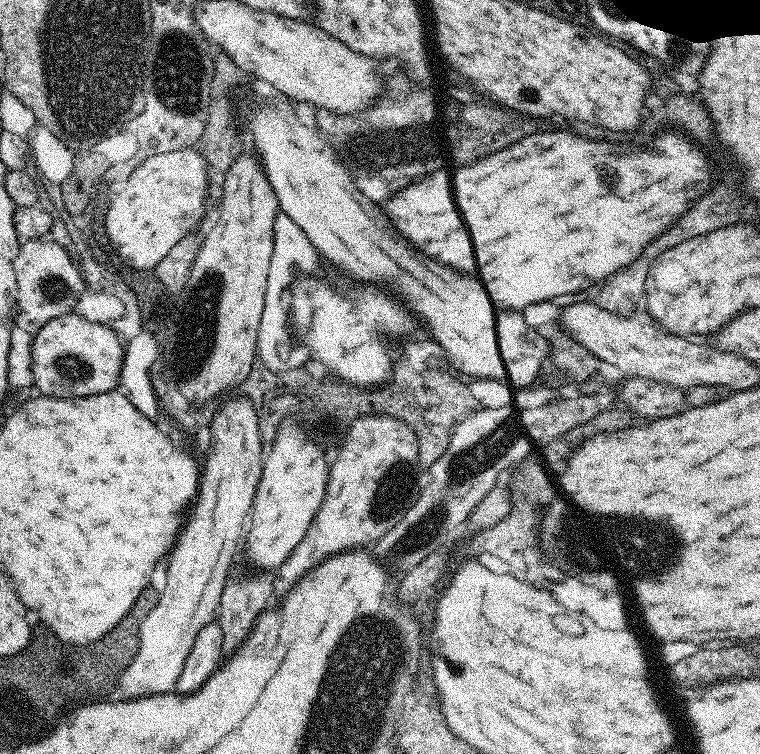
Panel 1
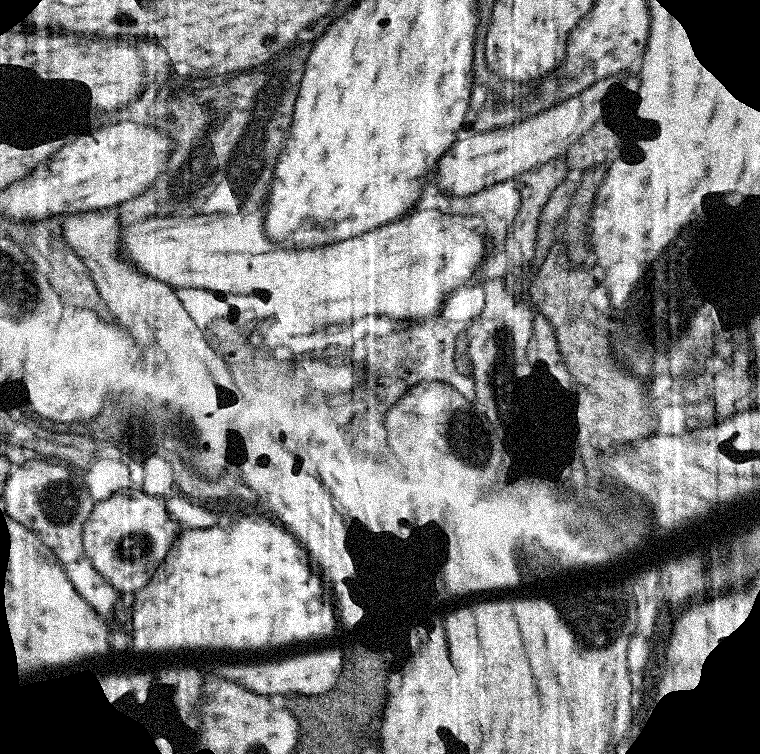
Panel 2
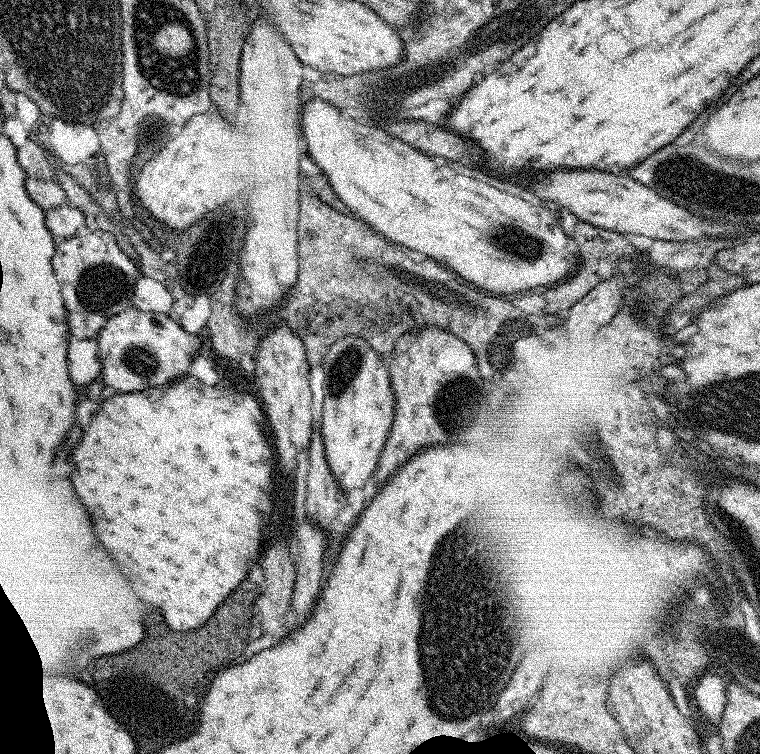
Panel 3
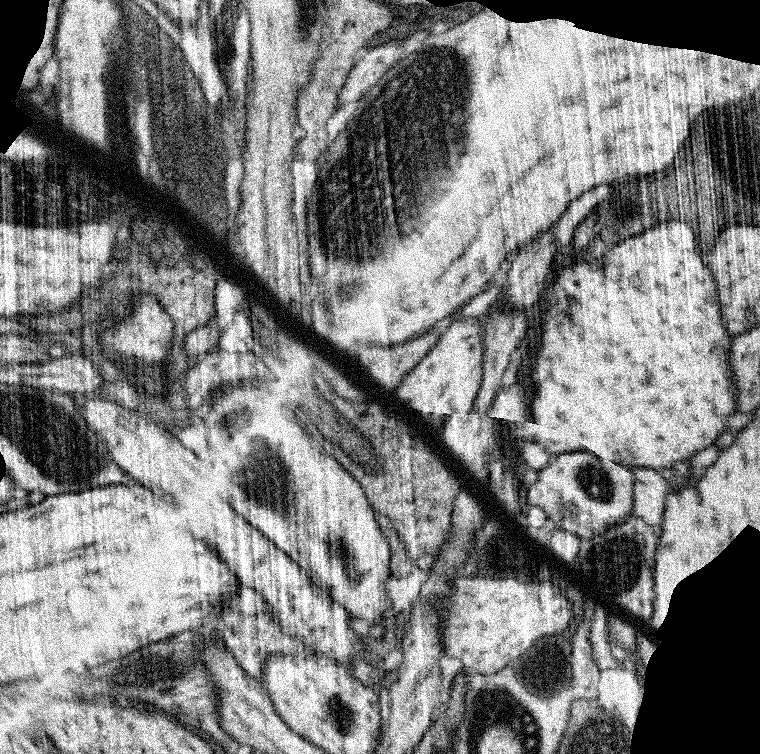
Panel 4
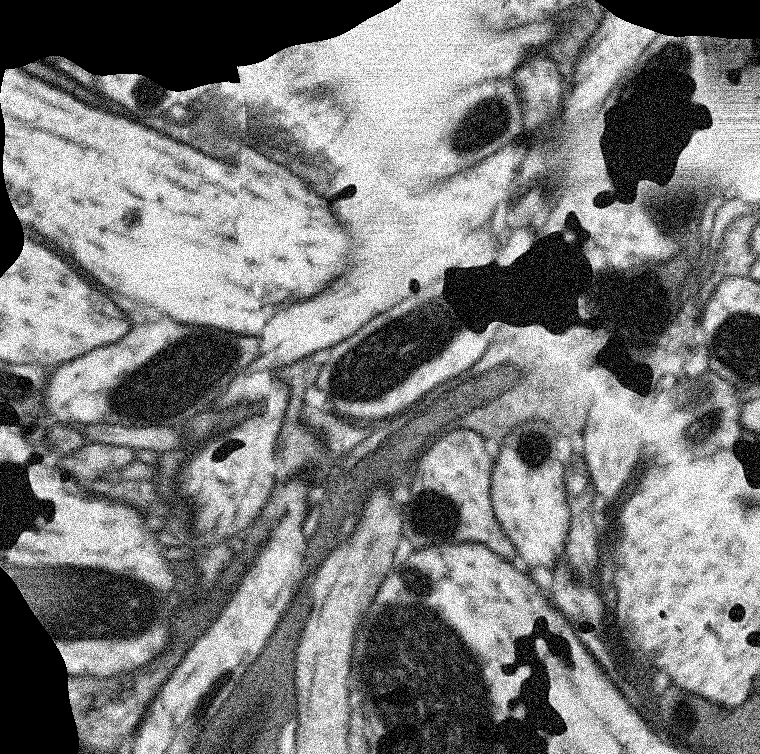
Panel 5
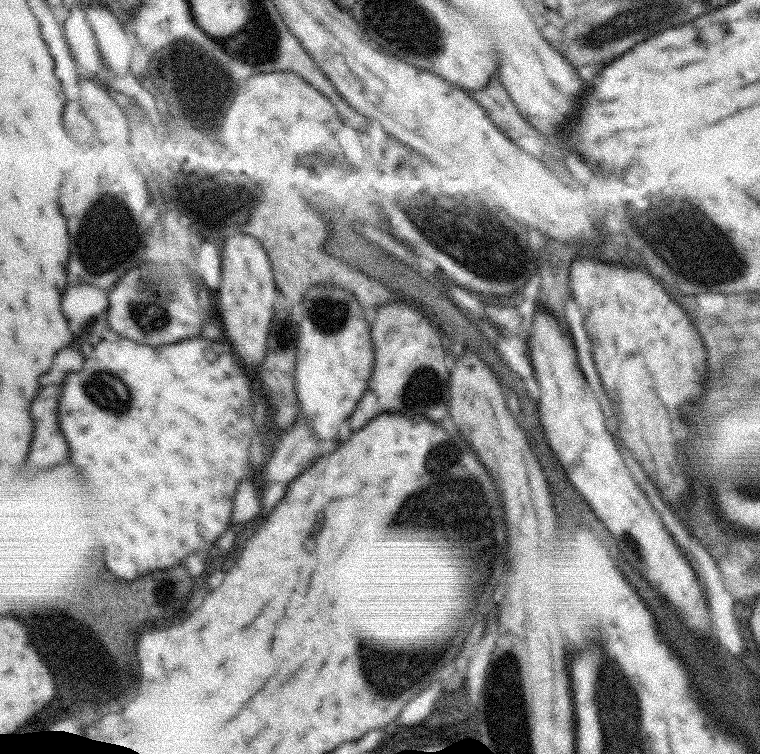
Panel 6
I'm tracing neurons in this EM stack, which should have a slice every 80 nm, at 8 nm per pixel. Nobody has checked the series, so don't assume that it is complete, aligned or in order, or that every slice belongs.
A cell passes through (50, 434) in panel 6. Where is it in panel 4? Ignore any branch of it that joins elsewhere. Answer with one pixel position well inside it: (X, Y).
(745, 355)

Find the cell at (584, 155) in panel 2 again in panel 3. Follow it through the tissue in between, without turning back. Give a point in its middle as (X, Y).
(749, 257)

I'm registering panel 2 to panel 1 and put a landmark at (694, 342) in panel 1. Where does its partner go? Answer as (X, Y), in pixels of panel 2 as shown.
(569, 90)

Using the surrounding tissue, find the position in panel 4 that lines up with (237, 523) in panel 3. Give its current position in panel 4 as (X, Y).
(600, 310)

